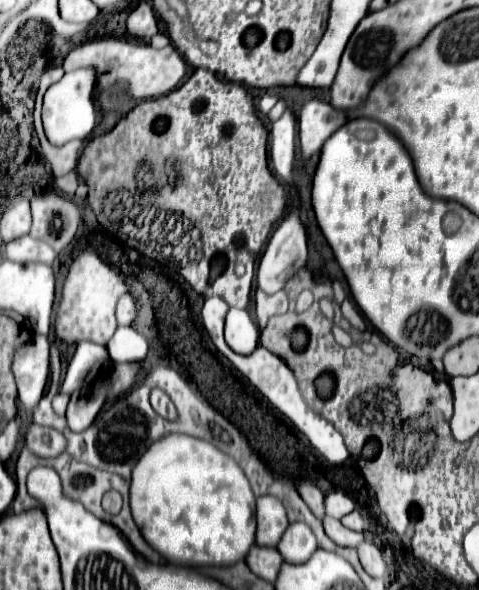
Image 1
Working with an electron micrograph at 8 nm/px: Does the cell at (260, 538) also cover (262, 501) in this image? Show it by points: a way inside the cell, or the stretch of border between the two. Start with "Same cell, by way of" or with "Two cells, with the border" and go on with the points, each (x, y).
Same cell, by way of (268, 520)

